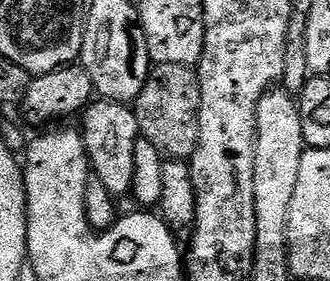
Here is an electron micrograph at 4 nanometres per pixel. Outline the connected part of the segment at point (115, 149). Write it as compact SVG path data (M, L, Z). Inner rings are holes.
M100 98L82 112L82 119L83 144L87 150L87 161L91 165L93 174L101 181L101 185L105 185L105 189L109 189L111 195L130 196L135 172L133 149L141 137L134 110L128 104L112 103L110 99Z

